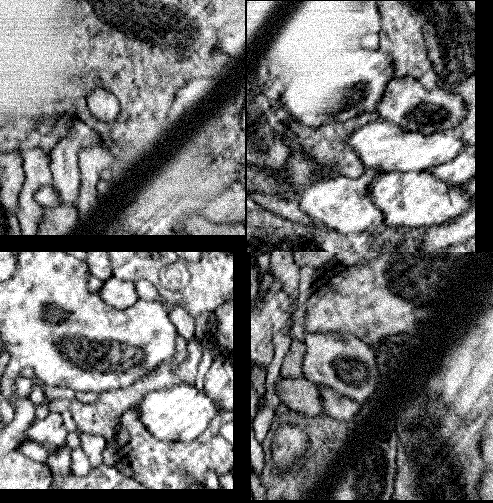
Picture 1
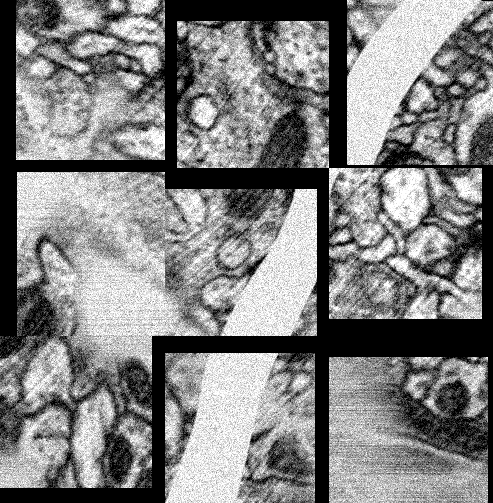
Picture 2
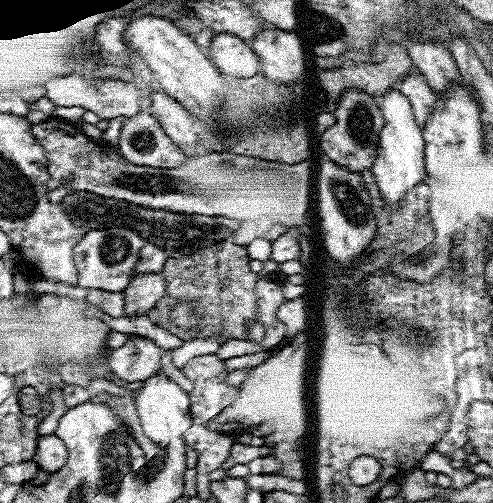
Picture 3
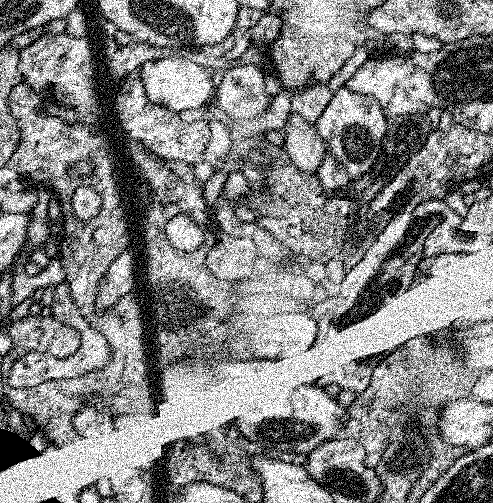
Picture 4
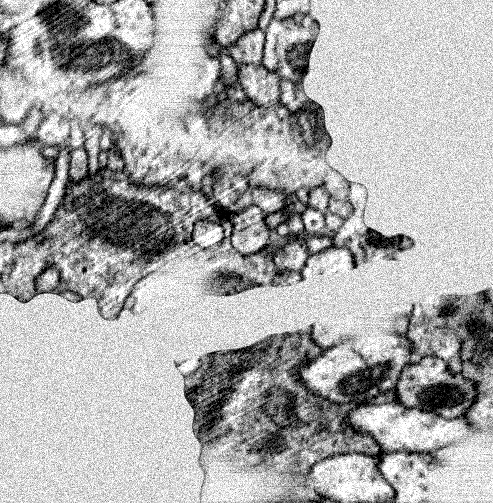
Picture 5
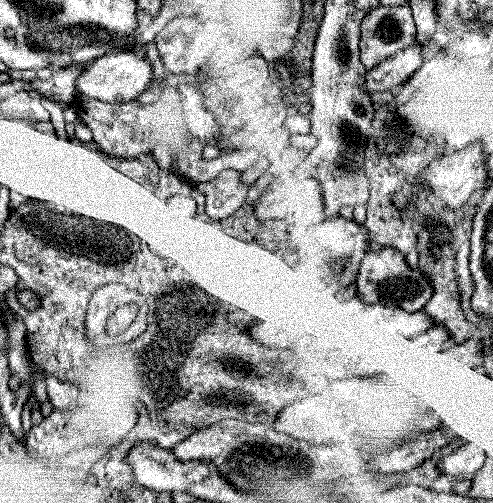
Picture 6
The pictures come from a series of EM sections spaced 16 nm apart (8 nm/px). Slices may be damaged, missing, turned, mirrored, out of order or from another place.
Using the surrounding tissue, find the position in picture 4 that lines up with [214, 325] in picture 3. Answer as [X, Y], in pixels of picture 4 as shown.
[273, 190]

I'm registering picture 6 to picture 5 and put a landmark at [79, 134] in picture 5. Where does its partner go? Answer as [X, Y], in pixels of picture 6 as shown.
[41, 110]

